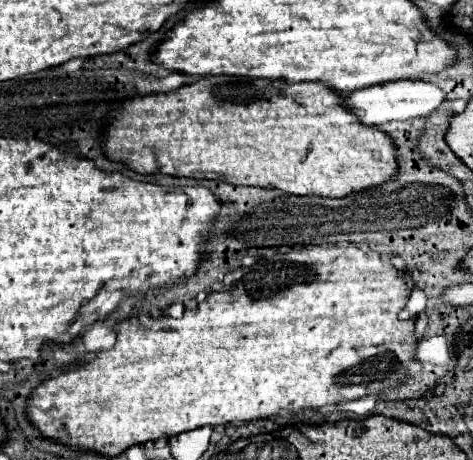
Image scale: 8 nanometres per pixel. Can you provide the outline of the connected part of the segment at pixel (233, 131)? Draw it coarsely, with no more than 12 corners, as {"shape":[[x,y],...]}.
{"shape":[[205,76],[113,110],[137,174],[341,198],[395,144],[323,82]]}

